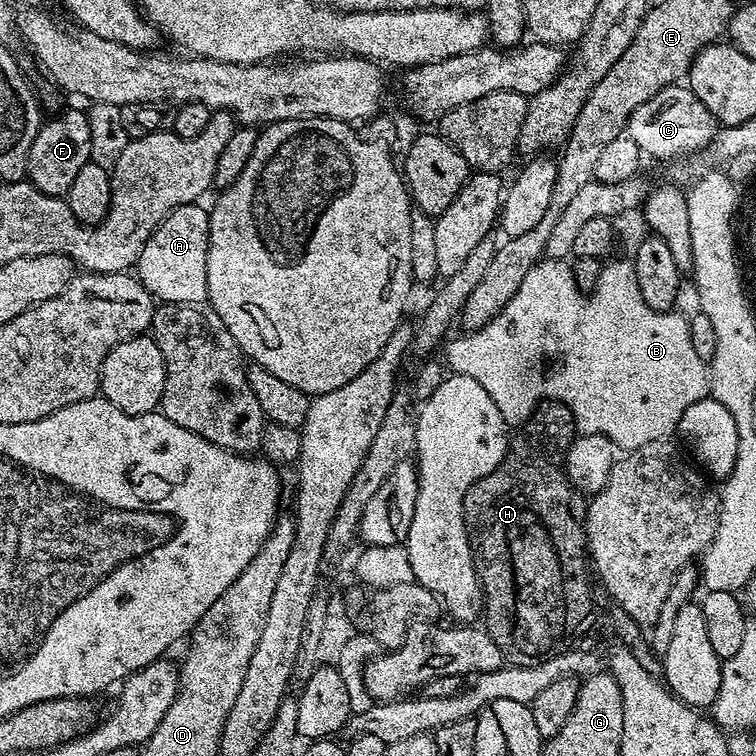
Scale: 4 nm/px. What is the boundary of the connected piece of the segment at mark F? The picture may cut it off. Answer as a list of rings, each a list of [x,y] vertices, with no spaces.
[[[72,108],[53,120],[45,119],[40,125],[34,142],[30,142],[30,154],[28,155],[28,170],[26,179],[33,184],[42,194],[67,197],[70,185],[82,170],[91,161],[90,126],[88,125],[87,111]]]

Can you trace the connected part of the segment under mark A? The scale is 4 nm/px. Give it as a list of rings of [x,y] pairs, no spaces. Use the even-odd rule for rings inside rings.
[[[203,203],[183,204],[173,210],[163,222],[150,234],[142,254],[136,259],[134,275],[140,285],[157,301],[166,304],[202,304],[208,299],[206,282],[206,258],[208,257],[208,217],[210,215]]]

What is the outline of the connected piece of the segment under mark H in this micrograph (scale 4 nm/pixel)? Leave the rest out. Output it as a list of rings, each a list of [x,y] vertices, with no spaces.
[[[541,400],[532,411],[532,415],[523,424],[519,425],[517,432],[520,433],[517,436],[515,433],[511,437],[508,452],[504,455],[504,461],[490,474],[486,474],[482,479],[476,480],[470,486],[470,490],[464,499],[464,521],[466,522],[466,530],[468,531],[468,541],[472,547],[472,561],[476,567],[476,576],[480,580],[480,587],[482,589],[483,627],[490,634],[490,638],[494,638],[494,642],[498,642],[498,650],[502,650],[504,659],[508,664],[534,666],[538,662],[546,662],[546,658],[554,658],[559,652],[569,651],[575,645],[572,643],[591,626],[592,615],[596,612],[596,604],[592,601],[592,588],[588,585],[590,560],[586,555],[584,529],[578,516],[576,520],[571,506],[568,505],[578,499],[578,493],[572,487],[572,483],[568,480],[568,474],[562,467],[564,456],[568,453],[569,446],[572,445],[572,441],[578,435],[572,411],[565,404],[557,400]]]

